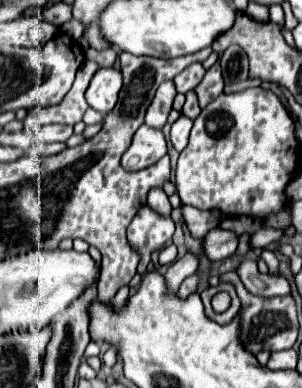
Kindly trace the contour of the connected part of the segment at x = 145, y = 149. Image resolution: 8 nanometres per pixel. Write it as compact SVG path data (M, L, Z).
M142 124L136 130L130 148L122 156L122 166L126 170L144 170L156 164L166 152L168 152L168 144L162 130Z

